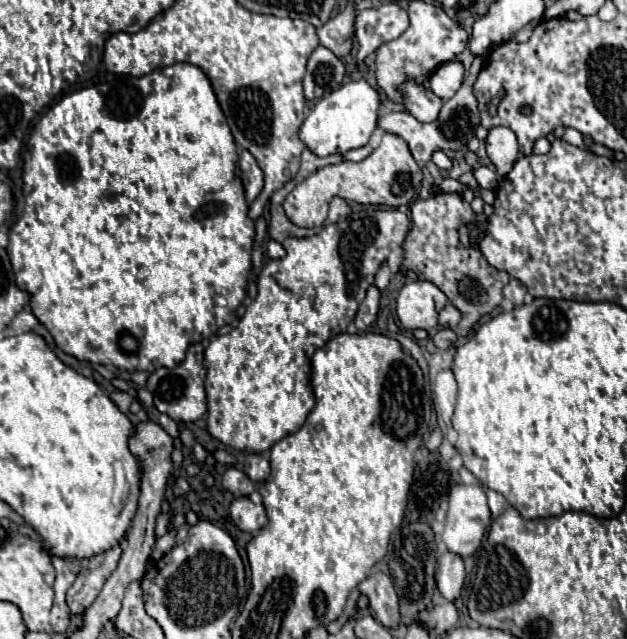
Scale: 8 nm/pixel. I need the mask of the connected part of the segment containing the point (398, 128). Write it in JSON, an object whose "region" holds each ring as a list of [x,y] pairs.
{"region":[[[474,71],[468,79],[464,79],[460,91],[448,99],[440,111],[440,117],[438,121],[434,123],[420,123],[418,119],[414,119],[410,113],[406,111],[400,111],[400,113],[384,113],[378,117],[378,127],[384,129],[386,133],[394,133],[398,137],[402,137],[408,147],[410,147],[410,153],[414,155],[414,159],[422,165],[426,161],[430,161],[432,153],[436,149],[462,149],[466,145],[466,141],[470,137],[474,137],[474,129],[476,125],[480,123],[480,115],[478,115],[478,107],[476,107],[476,97],[472,93],[472,81],[474,81]]]}

